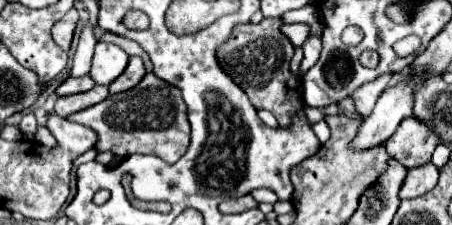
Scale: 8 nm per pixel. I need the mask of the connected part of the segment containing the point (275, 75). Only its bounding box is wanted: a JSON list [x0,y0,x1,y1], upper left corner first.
[218,18,304,126]

